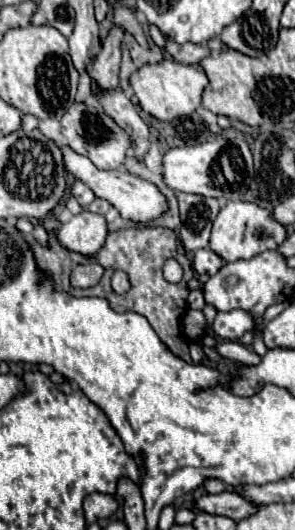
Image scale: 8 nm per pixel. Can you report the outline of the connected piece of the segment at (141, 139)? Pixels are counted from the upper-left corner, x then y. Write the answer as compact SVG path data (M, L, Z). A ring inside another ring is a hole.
M111 90L99 96L99 102L103 104L103 110L131 136L131 148L133 156L143 162L143 158L151 150L151 138L147 124L139 118L135 106L125 98L121 90Z

